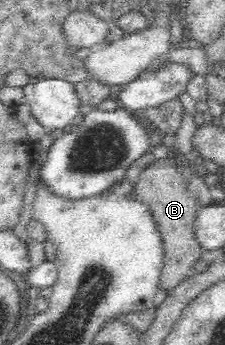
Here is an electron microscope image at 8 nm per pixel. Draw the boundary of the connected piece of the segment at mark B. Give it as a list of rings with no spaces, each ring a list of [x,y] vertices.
[[[173,153],[166,158],[158,159],[151,168],[141,172],[137,181],[137,200],[146,204],[161,235],[164,257],[158,285],[161,290],[169,292],[181,284],[187,276],[192,275],[195,262],[202,258],[203,248],[196,239],[194,229],[201,206],[189,195],[186,175],[177,167]]]

